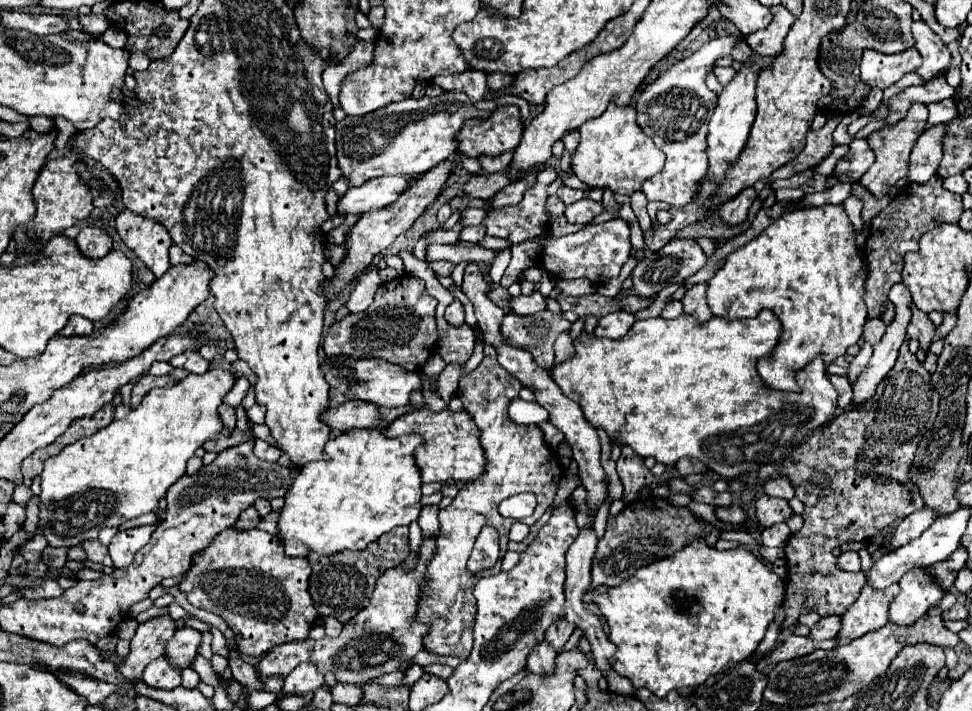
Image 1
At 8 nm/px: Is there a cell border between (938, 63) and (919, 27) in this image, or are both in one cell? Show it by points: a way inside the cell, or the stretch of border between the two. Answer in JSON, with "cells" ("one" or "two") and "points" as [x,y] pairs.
{"cells":"one","points":[[936,64]]}

